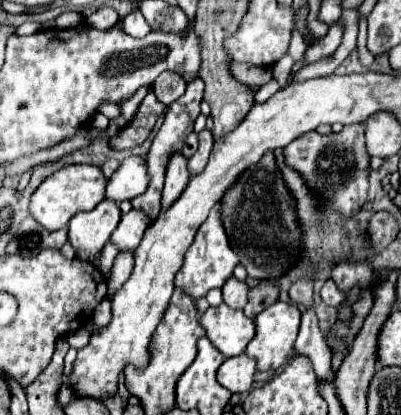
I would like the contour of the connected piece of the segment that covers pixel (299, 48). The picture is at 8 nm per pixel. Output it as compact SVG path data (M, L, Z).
M294 32L294 34L292 34L290 48L288 48L288 54L294 58L294 62L302 62L302 60L304 60L304 54L306 54L308 48L310 48L310 44L306 44L304 38L302 38L298 32Z

